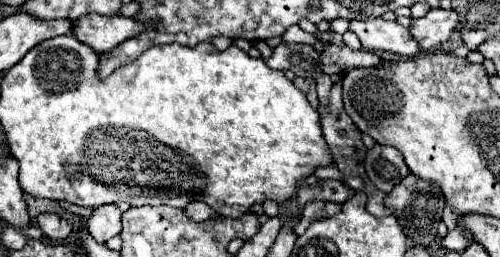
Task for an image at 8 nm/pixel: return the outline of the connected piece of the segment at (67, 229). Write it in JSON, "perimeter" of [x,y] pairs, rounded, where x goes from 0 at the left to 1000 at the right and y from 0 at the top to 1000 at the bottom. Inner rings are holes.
{"perimeter":[[[82,829],[82,837],[74,844],[74,875],[78,875],[78,891],[86,899],[86,914],[98,922],[102,938],[130,930],[130,922],[142,907],[142,891],[146,891],[146,875],[142,875],[138,852],[118,844],[118,837],[110,837],[110,829]]]}

